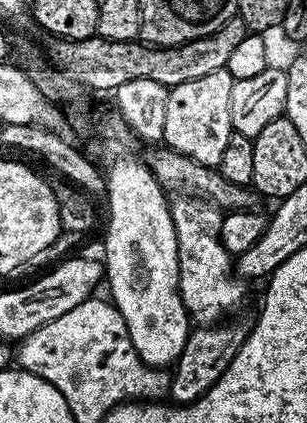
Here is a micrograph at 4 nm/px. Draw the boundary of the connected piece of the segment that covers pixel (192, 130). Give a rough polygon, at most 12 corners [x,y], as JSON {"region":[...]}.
{"region":[[228,69],[168,87],[164,145],[217,167],[231,124]]}

